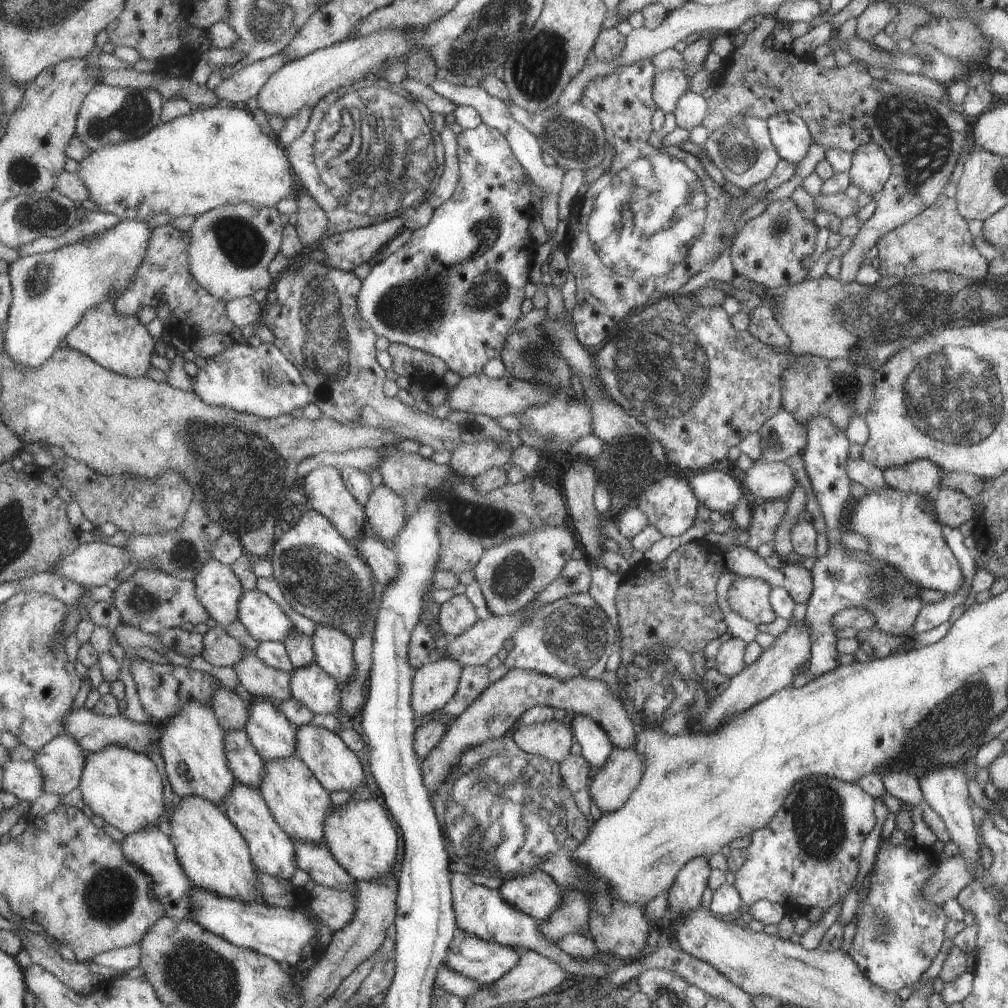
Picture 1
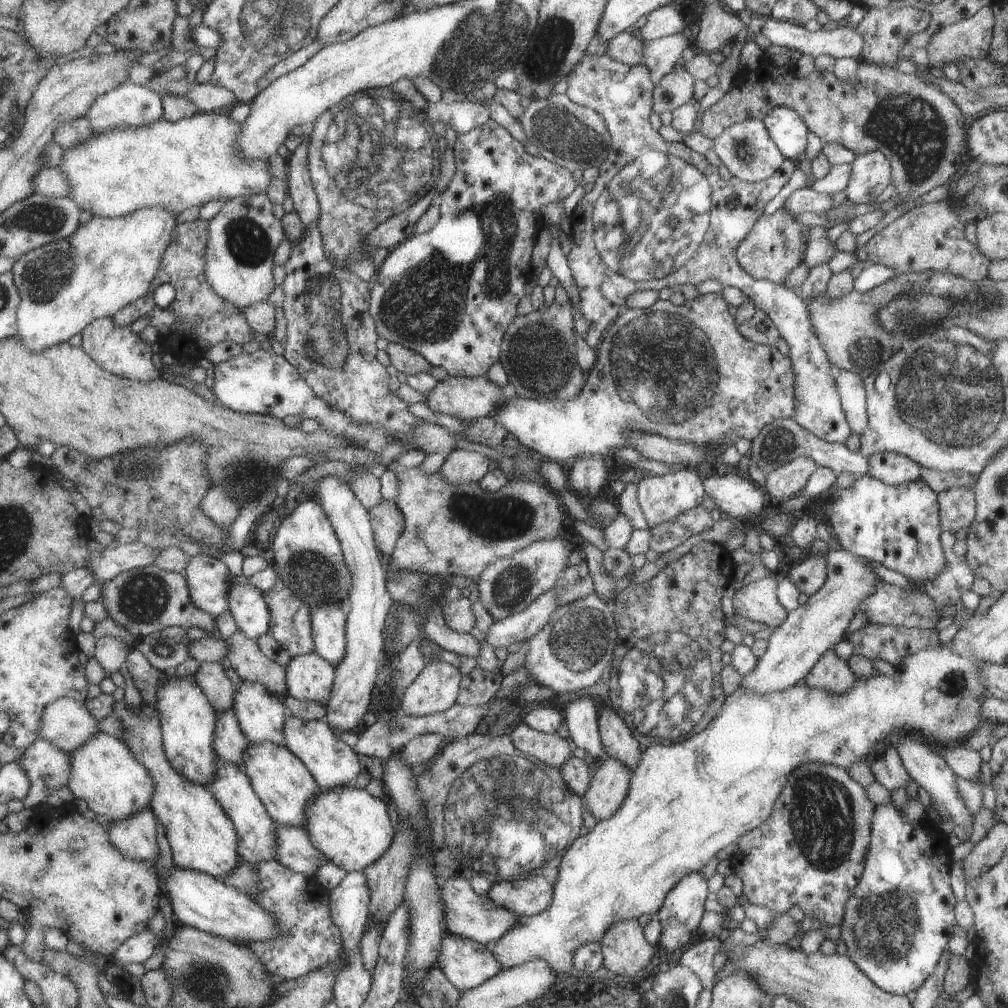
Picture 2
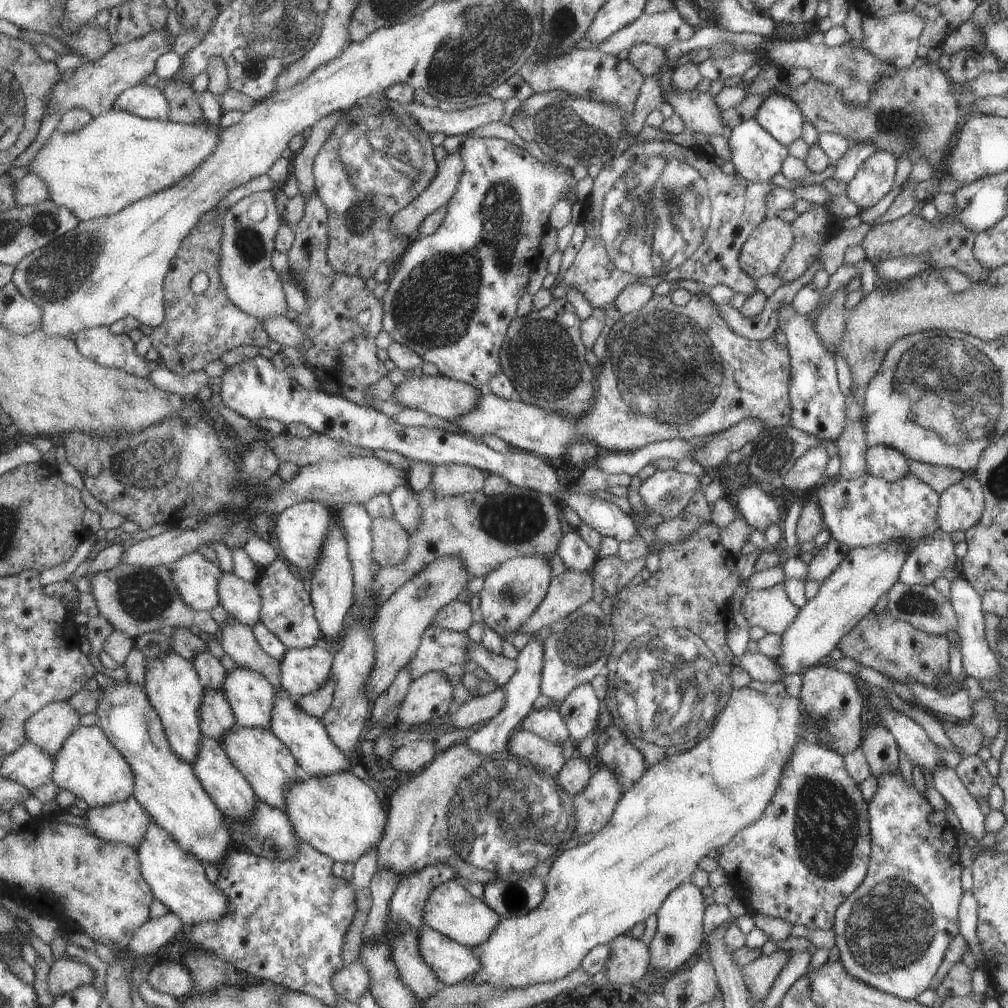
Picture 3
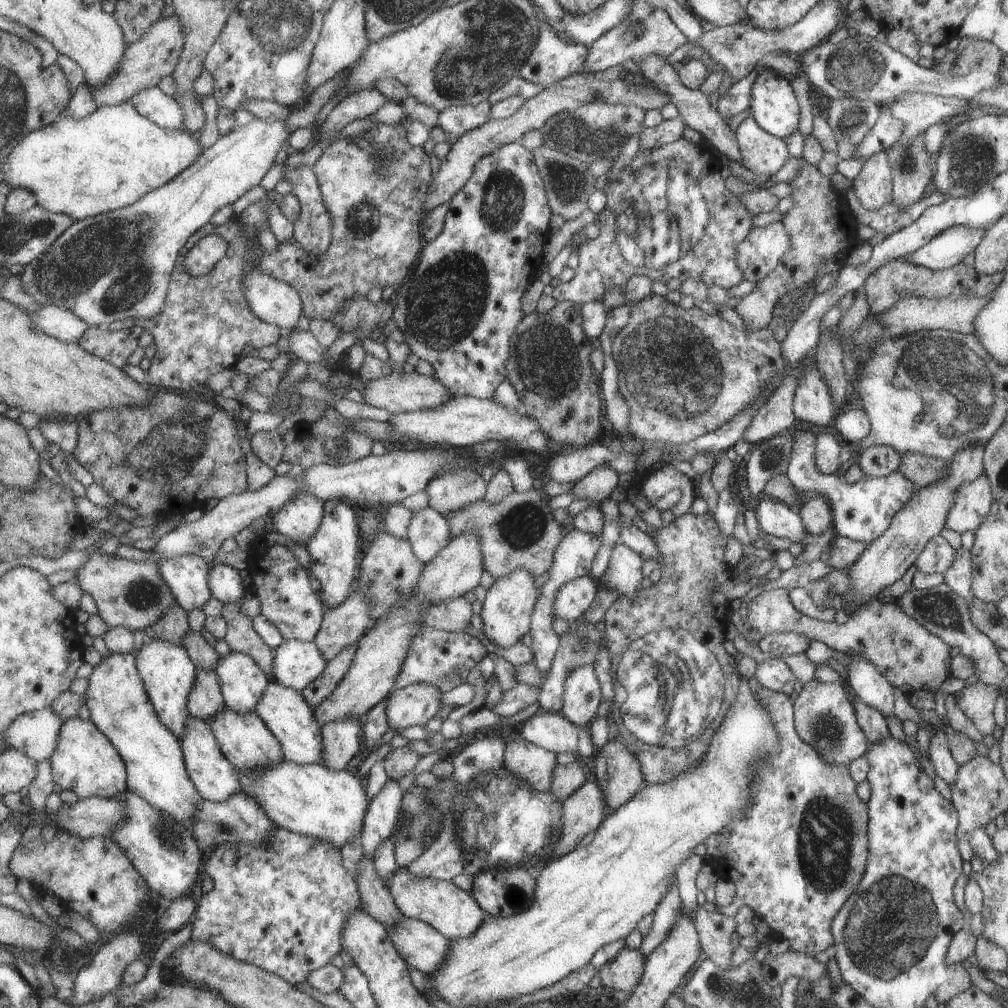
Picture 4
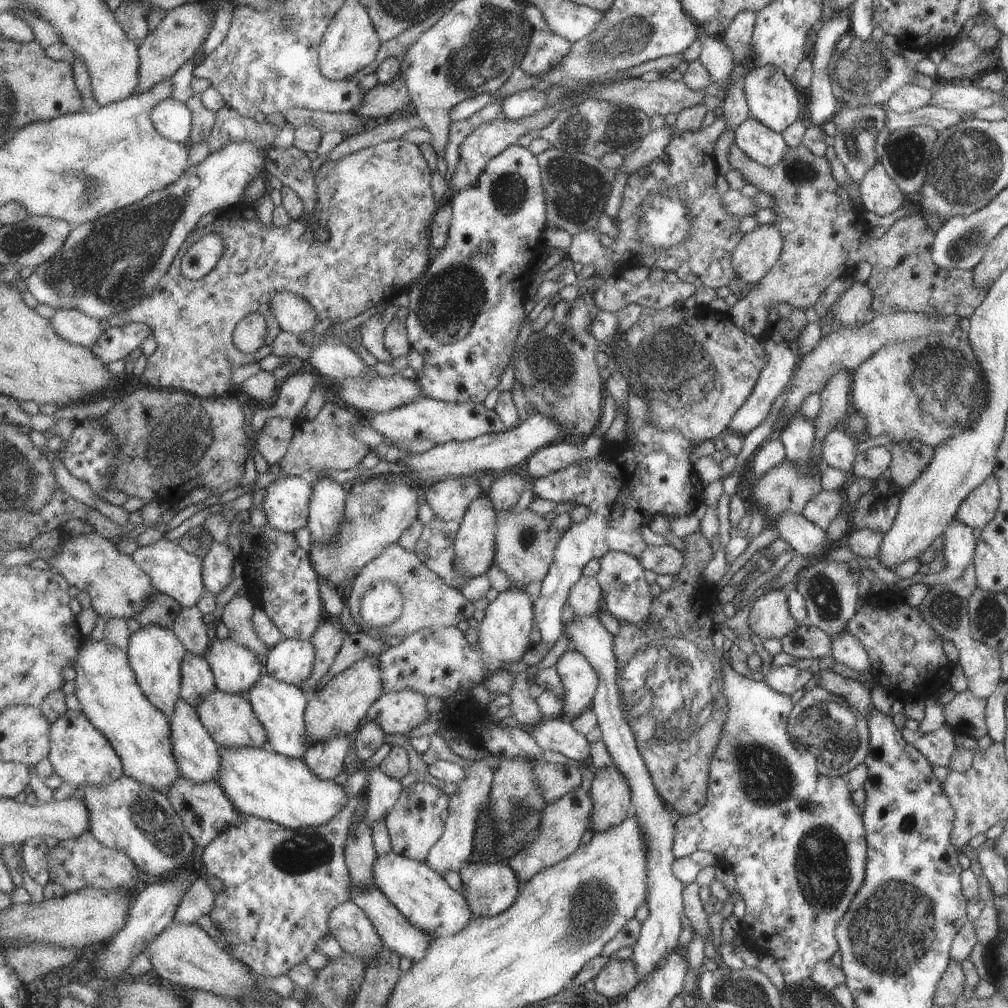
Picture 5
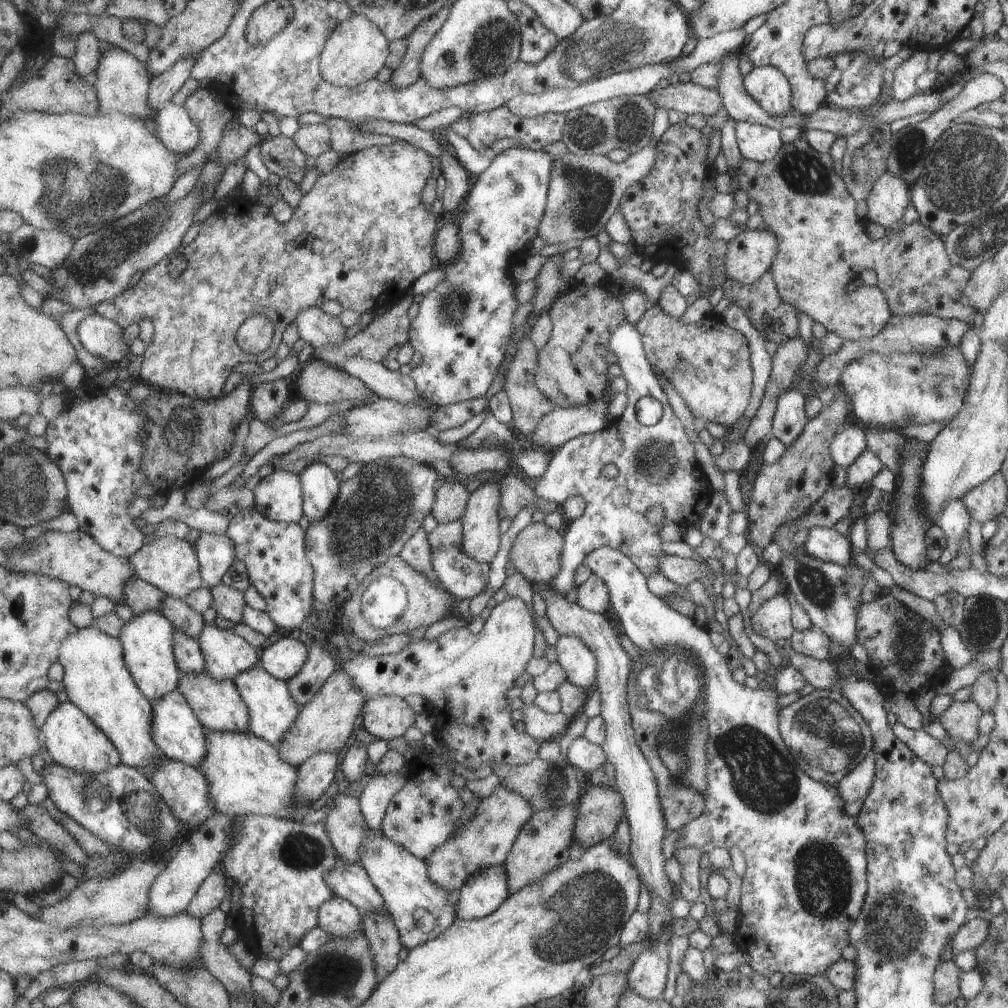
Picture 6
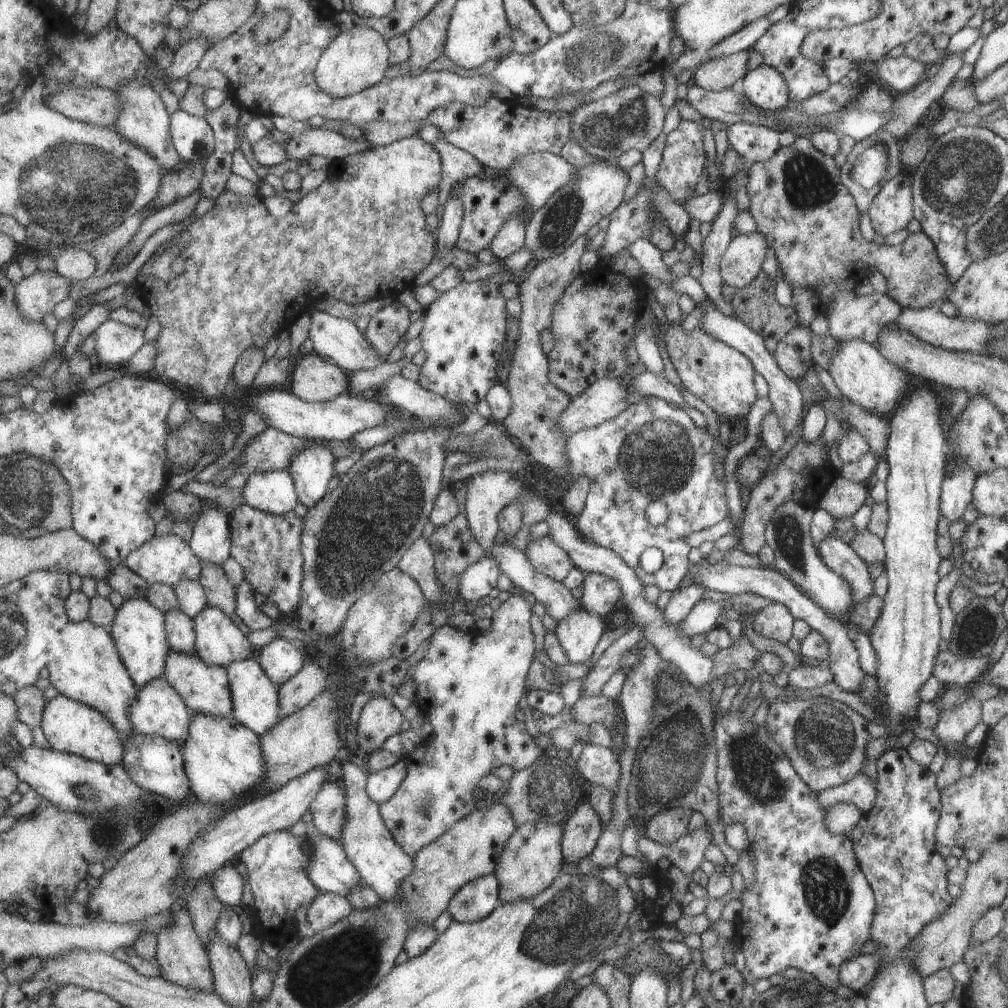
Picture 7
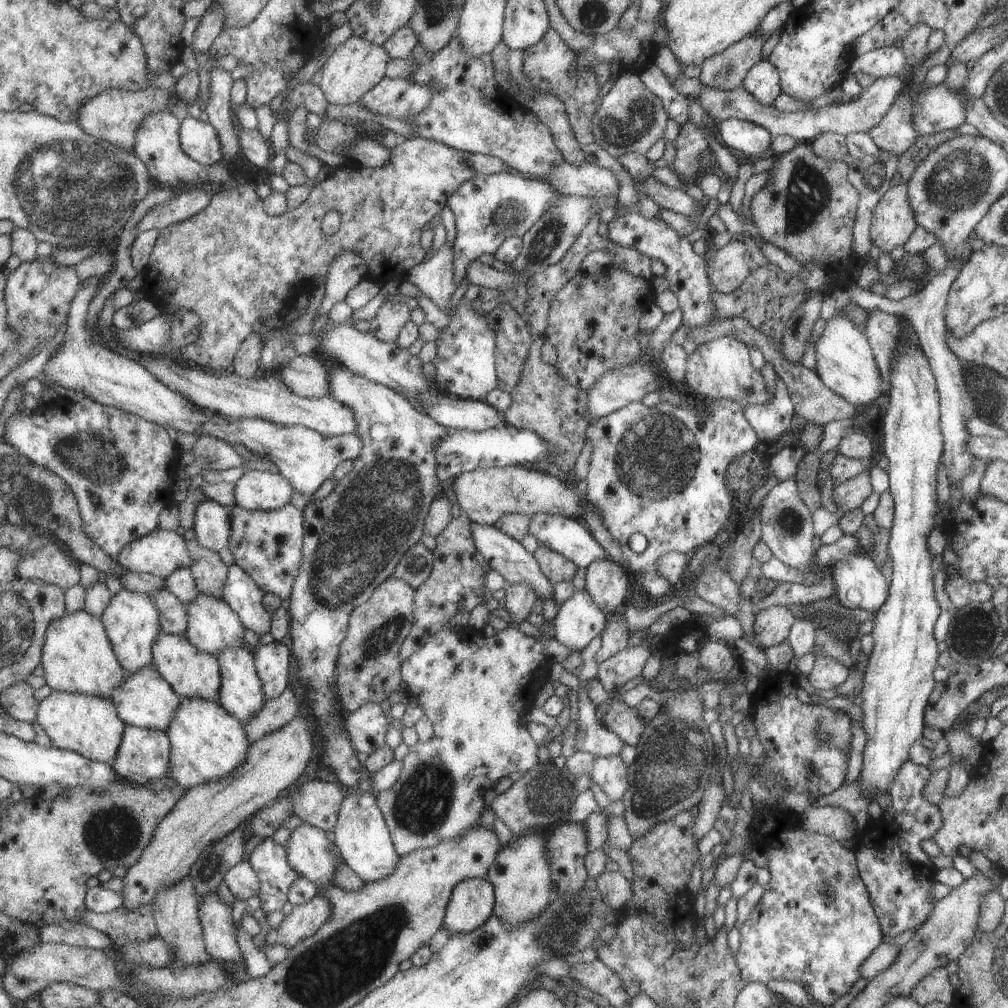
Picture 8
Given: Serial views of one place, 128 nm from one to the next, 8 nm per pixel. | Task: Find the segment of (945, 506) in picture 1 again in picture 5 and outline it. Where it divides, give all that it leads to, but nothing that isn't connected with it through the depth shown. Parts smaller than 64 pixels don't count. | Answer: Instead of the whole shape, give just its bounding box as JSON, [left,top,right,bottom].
[955,474,1000,529]

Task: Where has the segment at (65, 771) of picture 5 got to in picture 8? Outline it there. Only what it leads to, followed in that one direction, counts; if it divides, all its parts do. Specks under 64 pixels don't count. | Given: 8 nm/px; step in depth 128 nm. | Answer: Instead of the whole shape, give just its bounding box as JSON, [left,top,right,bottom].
[37,691,128,763]

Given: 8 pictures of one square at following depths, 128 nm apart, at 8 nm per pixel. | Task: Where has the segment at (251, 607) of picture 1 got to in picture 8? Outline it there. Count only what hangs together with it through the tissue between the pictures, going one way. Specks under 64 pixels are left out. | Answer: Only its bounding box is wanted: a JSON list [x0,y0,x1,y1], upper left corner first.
[193,499,231,552]

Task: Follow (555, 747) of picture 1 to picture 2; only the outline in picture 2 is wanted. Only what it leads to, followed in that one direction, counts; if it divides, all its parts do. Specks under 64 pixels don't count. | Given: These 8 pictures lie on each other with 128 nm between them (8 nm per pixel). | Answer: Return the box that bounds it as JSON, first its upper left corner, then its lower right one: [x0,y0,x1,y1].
[509,723,573,768]

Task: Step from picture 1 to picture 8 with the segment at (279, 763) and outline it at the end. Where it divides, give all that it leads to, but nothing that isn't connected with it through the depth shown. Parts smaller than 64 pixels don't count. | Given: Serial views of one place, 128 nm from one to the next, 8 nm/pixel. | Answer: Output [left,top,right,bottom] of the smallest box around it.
[152,632,222,702]

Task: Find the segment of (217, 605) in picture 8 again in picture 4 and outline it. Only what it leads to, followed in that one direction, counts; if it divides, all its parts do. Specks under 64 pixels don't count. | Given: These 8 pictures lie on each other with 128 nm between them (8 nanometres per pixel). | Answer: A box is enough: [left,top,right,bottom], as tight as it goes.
[215,651,271,712]

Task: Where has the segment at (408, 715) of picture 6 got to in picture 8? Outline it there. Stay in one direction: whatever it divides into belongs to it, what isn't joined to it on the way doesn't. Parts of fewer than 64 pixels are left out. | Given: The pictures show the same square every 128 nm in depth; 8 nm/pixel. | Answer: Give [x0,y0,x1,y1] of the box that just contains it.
[345,703,390,758]

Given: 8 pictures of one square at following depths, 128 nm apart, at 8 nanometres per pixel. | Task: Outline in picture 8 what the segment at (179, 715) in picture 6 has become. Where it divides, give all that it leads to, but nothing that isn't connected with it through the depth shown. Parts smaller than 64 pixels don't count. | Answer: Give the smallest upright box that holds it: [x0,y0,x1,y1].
[112,665,182,731]

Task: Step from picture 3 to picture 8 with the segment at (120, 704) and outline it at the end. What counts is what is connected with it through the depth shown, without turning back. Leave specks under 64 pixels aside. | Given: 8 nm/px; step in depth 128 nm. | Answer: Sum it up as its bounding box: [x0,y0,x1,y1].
[42,609,131,698]

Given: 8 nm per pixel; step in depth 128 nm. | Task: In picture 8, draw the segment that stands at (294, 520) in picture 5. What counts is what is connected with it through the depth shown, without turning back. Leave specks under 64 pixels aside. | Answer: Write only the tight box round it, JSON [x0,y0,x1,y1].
[235,468,291,511]

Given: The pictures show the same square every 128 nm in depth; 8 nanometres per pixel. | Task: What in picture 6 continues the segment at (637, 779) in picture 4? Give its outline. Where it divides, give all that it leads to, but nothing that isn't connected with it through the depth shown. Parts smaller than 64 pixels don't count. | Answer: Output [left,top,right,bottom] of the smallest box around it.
[575,783,624,849]

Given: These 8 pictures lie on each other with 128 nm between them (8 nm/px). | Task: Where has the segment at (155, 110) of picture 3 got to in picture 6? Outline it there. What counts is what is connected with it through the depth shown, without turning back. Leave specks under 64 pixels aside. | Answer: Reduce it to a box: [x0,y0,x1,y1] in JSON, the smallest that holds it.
[156,102,201,156]

